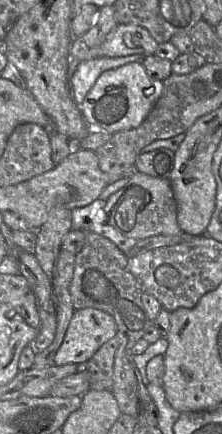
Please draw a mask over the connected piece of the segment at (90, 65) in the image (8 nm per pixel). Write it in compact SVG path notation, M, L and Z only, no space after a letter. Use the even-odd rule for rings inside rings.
M132 54L128 56L101 57L81 61L70 79L76 103L80 105L83 102L90 89L103 72L131 62L142 61L143 58L144 56L140 54Z

